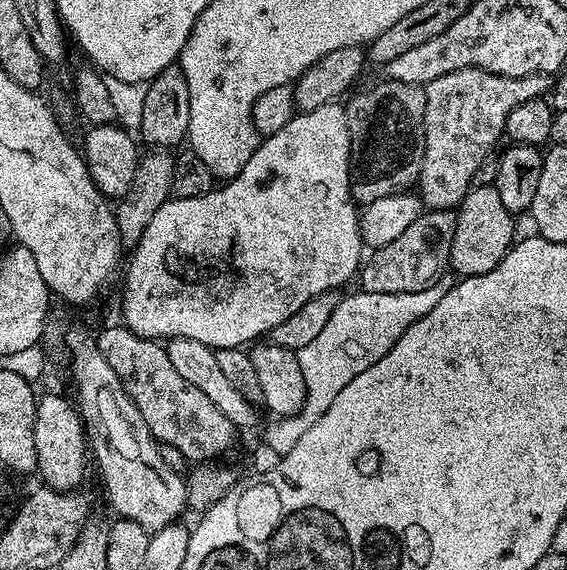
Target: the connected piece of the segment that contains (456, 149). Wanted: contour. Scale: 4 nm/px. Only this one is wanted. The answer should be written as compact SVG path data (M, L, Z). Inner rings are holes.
M467 68L442 74L442 78L434 78L434 82L423 85L426 114L418 195L425 209L452 210L459 205L460 199L472 187L472 179L483 160L501 143L499 140L504 136L510 110L522 106L522 102L541 99L549 91L548 80L544 74L499 76L481 68Z

